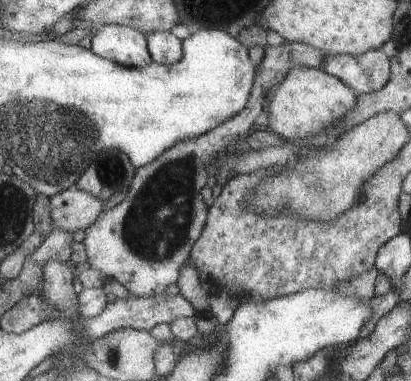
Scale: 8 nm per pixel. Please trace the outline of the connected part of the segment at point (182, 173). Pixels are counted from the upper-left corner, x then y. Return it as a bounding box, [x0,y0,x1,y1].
[82,42,325,296]

